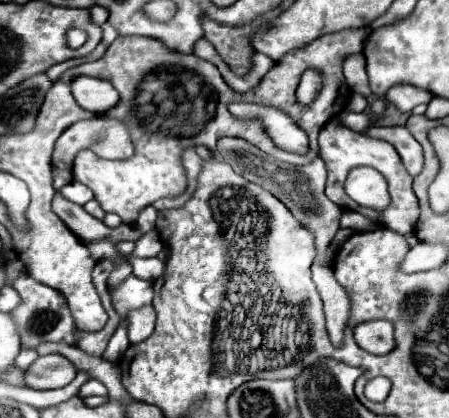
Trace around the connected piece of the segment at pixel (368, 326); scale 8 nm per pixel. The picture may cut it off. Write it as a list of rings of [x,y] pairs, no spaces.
[[[387,320],[365,322],[354,328],[354,339],[367,352],[385,355],[396,346],[394,324]]]

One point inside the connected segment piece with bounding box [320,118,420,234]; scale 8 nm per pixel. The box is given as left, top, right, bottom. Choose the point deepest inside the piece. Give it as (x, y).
(342, 149)

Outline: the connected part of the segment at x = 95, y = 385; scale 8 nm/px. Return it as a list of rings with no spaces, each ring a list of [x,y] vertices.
[[[90,380],[80,388],[80,398],[86,398],[86,396],[108,396],[108,390],[102,382]]]

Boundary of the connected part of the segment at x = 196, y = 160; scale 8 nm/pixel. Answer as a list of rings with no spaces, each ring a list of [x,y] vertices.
[[[186,148],[186,150],[182,152],[182,160],[184,160],[184,168],[186,168],[186,172],[188,172],[188,178],[198,178],[204,160],[196,154],[196,150],[194,150],[194,148]]]

